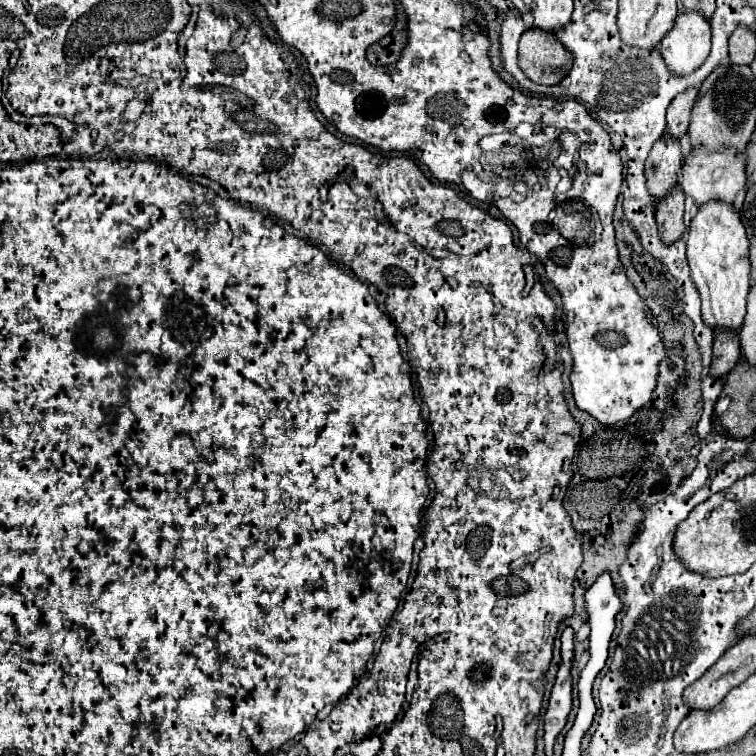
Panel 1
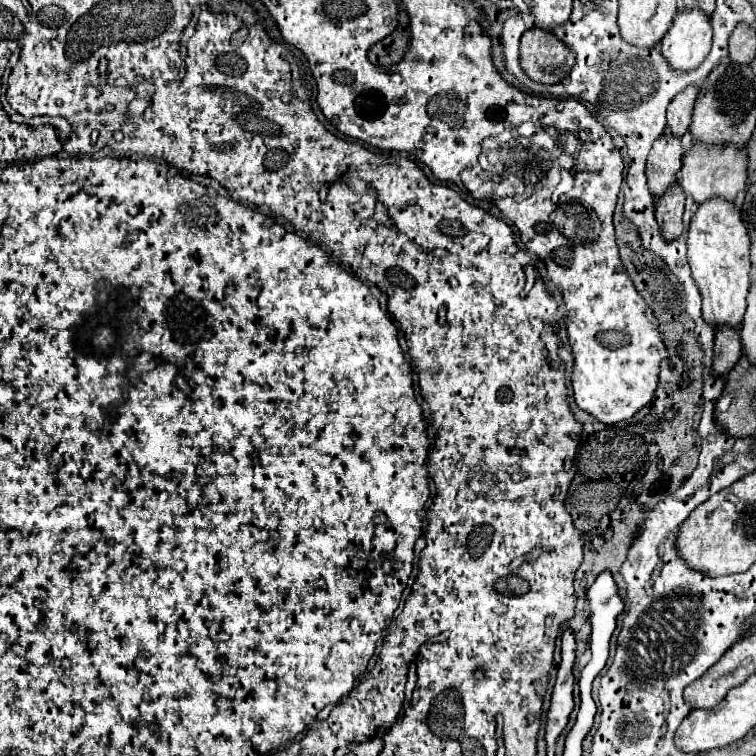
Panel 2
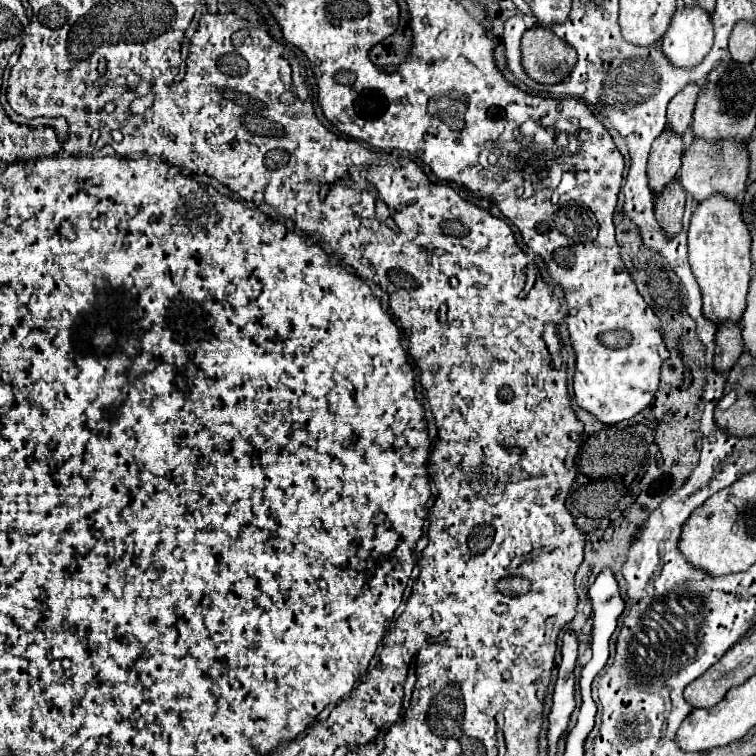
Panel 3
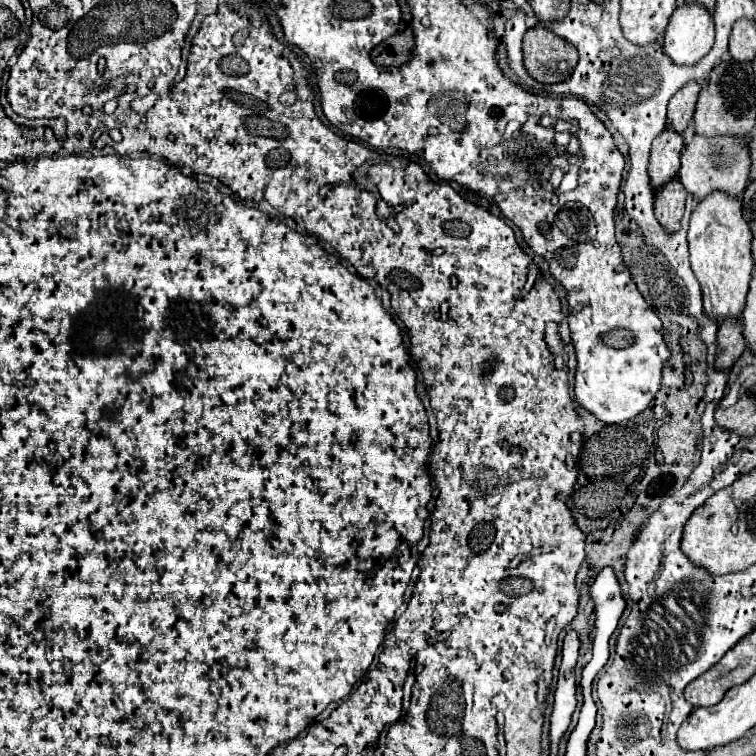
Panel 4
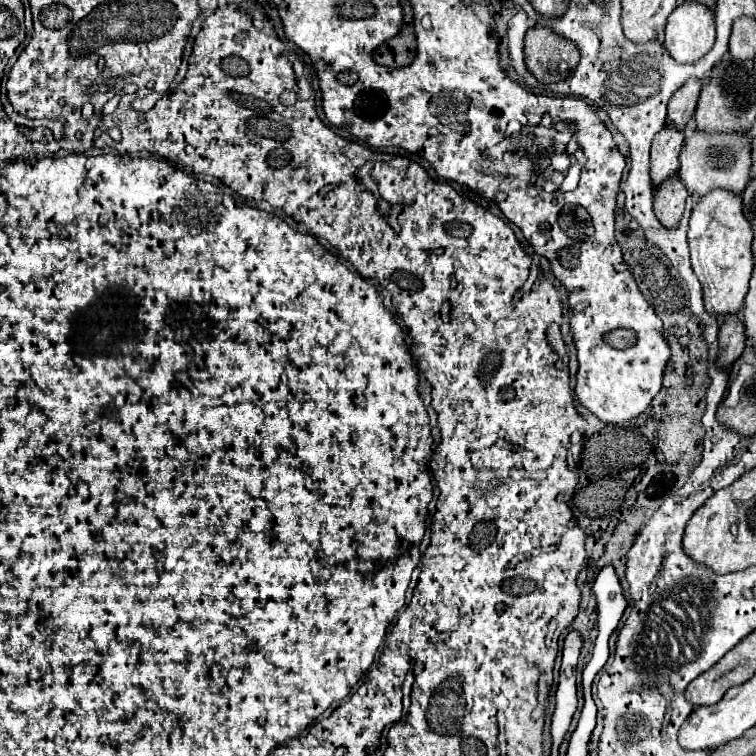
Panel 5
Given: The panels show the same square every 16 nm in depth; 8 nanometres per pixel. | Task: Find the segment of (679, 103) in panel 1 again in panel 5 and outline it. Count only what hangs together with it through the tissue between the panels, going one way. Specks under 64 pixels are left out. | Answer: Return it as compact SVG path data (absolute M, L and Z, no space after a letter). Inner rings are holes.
M688 80L668 102L668 122L672 124L672 128L676 130L684 130L686 124L692 120L694 116L694 108L698 102L698 94L700 94L700 82L698 80Z

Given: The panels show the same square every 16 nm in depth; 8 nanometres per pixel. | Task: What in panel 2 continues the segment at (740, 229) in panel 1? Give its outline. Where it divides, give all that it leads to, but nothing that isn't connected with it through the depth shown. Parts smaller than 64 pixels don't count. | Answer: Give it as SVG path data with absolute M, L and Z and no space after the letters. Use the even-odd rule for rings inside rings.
M708 200L708 204L698 206L688 228L688 262L702 296L702 318L716 328L742 326L750 288L748 248L750 240L746 228L732 202Z

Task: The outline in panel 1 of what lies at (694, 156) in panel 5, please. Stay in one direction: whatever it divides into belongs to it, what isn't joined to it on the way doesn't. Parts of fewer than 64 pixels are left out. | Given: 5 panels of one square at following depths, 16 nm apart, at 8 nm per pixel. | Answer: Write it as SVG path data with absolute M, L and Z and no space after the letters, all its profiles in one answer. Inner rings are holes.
M690 152L686 166L682 168L682 176L680 176L680 186L682 190L694 198L696 206L704 206L706 202L712 200L720 200L720 202L728 202L732 204L736 194L740 190L744 190L744 182L746 182L746 174L744 174L744 154L732 154L732 152Z

